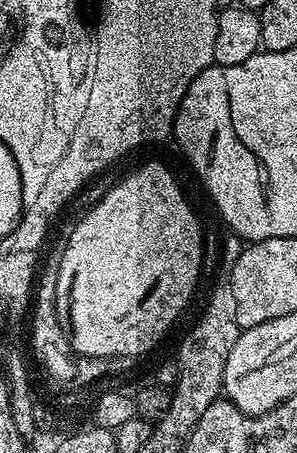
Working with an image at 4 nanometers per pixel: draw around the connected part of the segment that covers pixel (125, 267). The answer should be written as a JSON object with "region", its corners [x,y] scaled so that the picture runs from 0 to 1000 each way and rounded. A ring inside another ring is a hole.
{"region":[[[492,362],[424,389],[236,512],[236,532],[205,550],[209,594],[195,598],[185,656],[236,660],[229,740],[263,786],[434,786],[505,777],[532,748],[586,715],[640,662],[667,607],[687,600],[687,503],[667,497],[626,433],[586,389],[545,362]]]}

